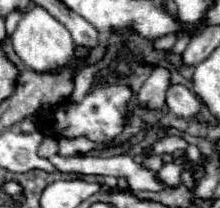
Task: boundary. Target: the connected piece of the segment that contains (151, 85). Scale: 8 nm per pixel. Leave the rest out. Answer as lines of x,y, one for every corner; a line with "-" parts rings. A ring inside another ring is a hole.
155,67
137,95
139,105
143,109
161,109
165,105
165,91
169,85
169,71
163,67

